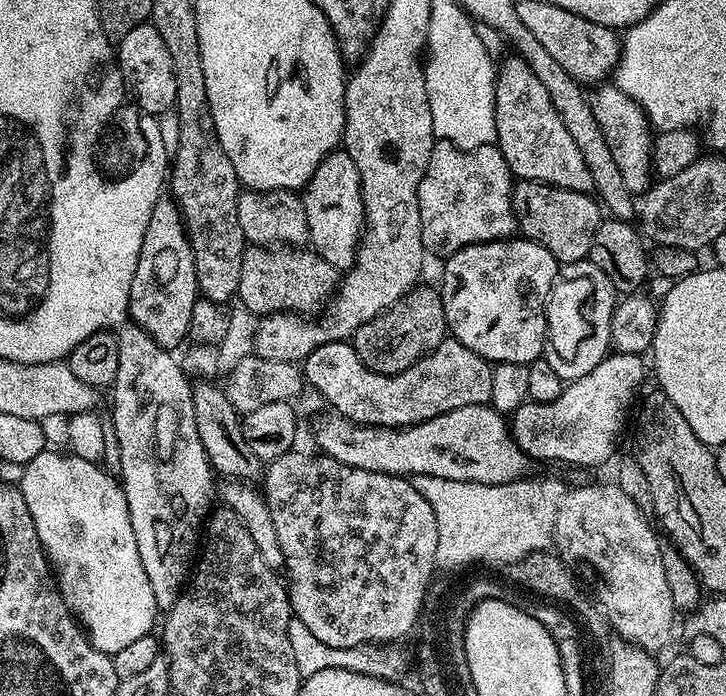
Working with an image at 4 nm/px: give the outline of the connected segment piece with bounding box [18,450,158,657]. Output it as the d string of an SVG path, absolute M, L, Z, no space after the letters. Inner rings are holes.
M64 450L38 453L29 464L23 465L21 472L24 473L20 476L18 487L22 498L26 498L30 518L34 518L34 530L38 530L40 545L44 547L44 554L56 577L56 586L80 627L88 633L92 647L113 657L127 644L149 635L153 631L152 623L156 620L158 609L154 602L154 590L150 590L150 578L146 578L146 570L138 554L126 494L119 479L105 471L99 463L84 461Z

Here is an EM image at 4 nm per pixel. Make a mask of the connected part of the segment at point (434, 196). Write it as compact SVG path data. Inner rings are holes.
M437 140L418 186L425 253L447 258L471 244L515 237L518 229L512 209L513 187L513 174L496 144L469 150Z

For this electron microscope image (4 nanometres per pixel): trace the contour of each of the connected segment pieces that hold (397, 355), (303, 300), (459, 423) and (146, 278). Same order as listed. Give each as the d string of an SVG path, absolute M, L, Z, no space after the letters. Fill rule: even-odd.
M417 286L409 290L394 306L382 314L370 318L351 337L350 343L355 348L358 358L370 370L378 374L393 376L418 362L427 352L433 352L449 335L444 300L435 287Z
M248 246L242 258L242 278L236 296L256 318L274 312L316 314L331 301L340 281L341 269L304 246Z
M491 403L458 406L458 410L450 410L438 418L430 418L421 424L411 424L408 428L379 428L373 424L355 424L344 416L328 414L328 417L316 428L317 446L315 447L323 455L334 458L346 466L385 472L391 476L405 478L433 476L450 478L450 482L478 482L479 484L505 484L523 480L529 475L528 456L512 436L512 429L506 416L495 412L492 407Z
M162 198L154 210L150 210L150 222L146 222L146 234L130 286L128 314L131 323L136 323L133 325L139 331L150 334L158 346L176 350L184 339L189 339L197 299L194 254L184 229L184 219L175 200Z

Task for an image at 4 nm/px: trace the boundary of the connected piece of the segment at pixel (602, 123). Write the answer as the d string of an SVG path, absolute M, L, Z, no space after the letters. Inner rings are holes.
M604 82L590 96L594 118L605 136L606 145L610 148L614 161L618 164L619 173L626 184L627 190L633 194L643 194L648 191L654 180L652 165L652 149L654 129L648 122L648 115L615 83ZM597 91L597 92L596 92ZM593 92L596 92L593 94Z

